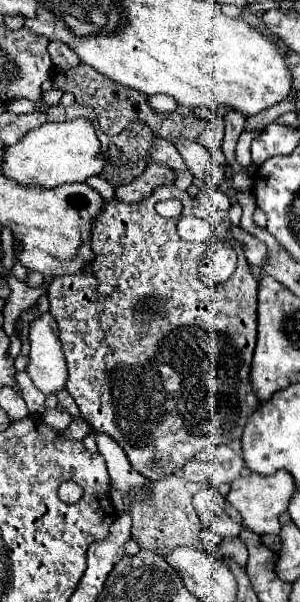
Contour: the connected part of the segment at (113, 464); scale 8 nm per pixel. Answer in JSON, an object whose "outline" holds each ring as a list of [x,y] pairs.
{"outline":[[[90,429],[90,433],[96,437],[96,443],[98,443],[98,449],[100,449],[100,455],[106,459],[106,465],[108,465],[108,475],[112,479],[112,485],[124,495],[128,491],[140,485],[144,485],[146,477],[142,477],[138,471],[132,469],[126,453],[122,451],[122,447],[112,441],[112,437],[104,435],[104,433],[96,433],[94,429]]]}

